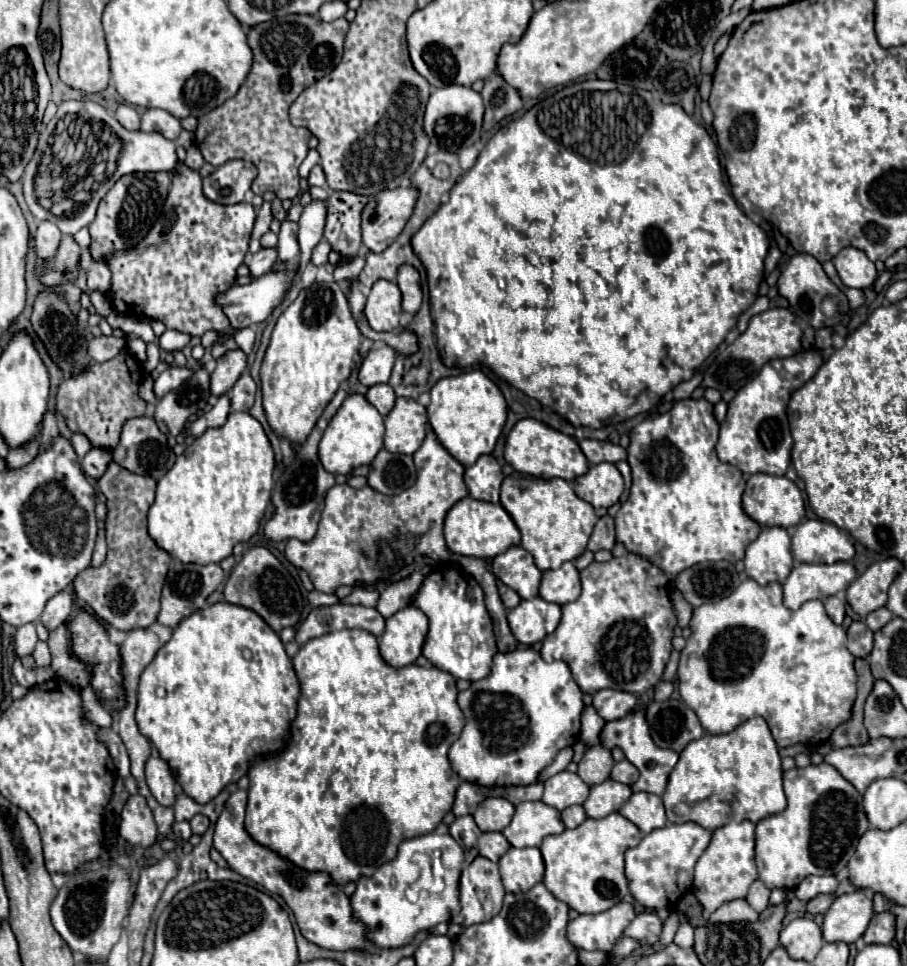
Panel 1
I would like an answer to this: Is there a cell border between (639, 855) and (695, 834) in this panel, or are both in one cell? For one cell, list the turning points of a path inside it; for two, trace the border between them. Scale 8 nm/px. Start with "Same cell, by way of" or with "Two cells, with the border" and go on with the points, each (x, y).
Same cell, by way of (685, 832)

